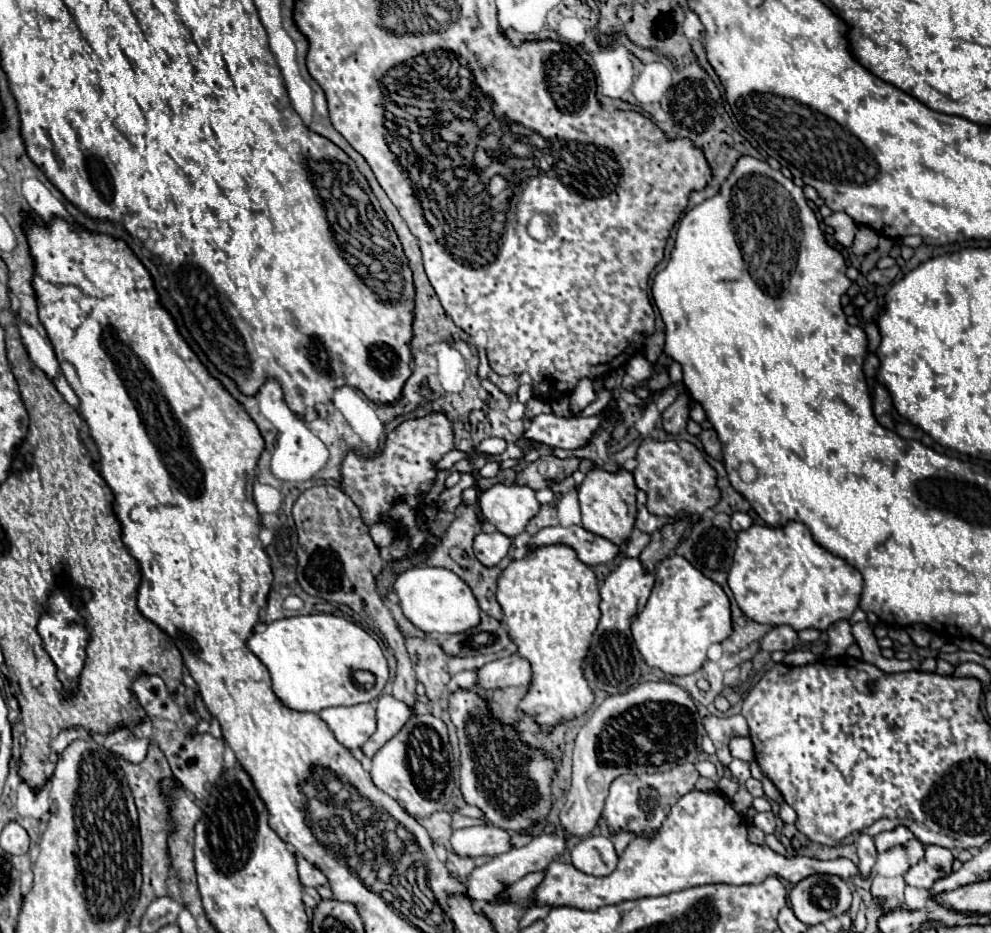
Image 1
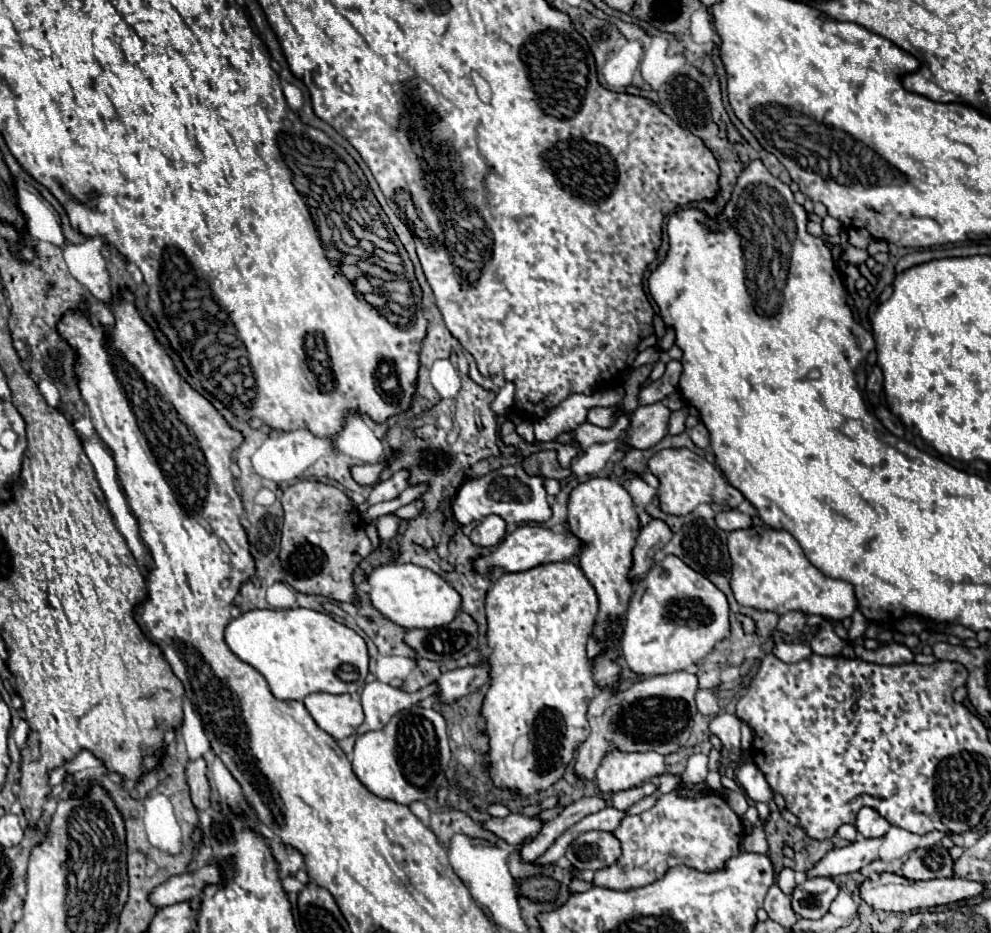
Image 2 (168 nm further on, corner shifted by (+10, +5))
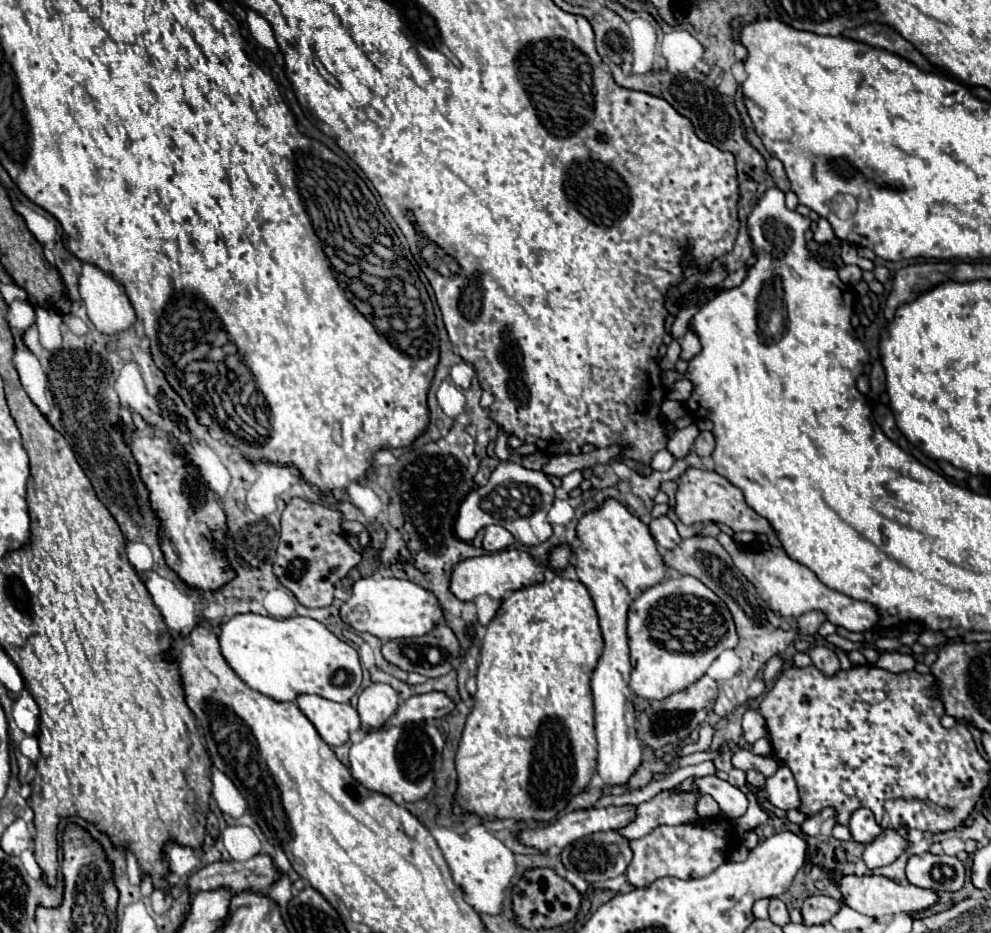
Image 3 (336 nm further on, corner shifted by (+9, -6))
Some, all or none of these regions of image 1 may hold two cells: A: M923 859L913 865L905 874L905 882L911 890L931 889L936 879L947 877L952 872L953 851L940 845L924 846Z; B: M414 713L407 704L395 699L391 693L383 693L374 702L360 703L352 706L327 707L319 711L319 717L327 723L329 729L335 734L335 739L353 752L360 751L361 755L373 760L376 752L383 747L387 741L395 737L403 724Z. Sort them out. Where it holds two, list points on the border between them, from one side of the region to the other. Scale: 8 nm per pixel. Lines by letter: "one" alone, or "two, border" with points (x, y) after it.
A: one
B: two, border (375, 701), (376, 727), (359, 750)

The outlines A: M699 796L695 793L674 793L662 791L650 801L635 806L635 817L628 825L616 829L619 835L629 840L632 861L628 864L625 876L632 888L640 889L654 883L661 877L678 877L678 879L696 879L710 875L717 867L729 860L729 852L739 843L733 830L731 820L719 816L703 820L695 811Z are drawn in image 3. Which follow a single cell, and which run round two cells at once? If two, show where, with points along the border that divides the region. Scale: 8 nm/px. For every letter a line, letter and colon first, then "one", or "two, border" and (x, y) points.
A: two, border (704, 821), (701, 824), (693, 821), (659, 824), (646, 834), (629, 840)

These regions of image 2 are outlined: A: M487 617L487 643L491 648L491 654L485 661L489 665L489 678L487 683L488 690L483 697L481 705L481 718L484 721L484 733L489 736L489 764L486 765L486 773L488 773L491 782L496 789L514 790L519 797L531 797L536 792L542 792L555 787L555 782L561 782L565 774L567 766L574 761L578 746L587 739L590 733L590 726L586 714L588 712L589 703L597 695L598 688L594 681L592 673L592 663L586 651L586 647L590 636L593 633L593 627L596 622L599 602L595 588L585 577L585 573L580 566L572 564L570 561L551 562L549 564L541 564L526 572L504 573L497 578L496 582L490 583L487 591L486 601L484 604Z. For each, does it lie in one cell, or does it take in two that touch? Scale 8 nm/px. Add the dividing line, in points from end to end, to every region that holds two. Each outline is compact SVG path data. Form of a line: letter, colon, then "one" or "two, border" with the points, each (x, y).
A: one

